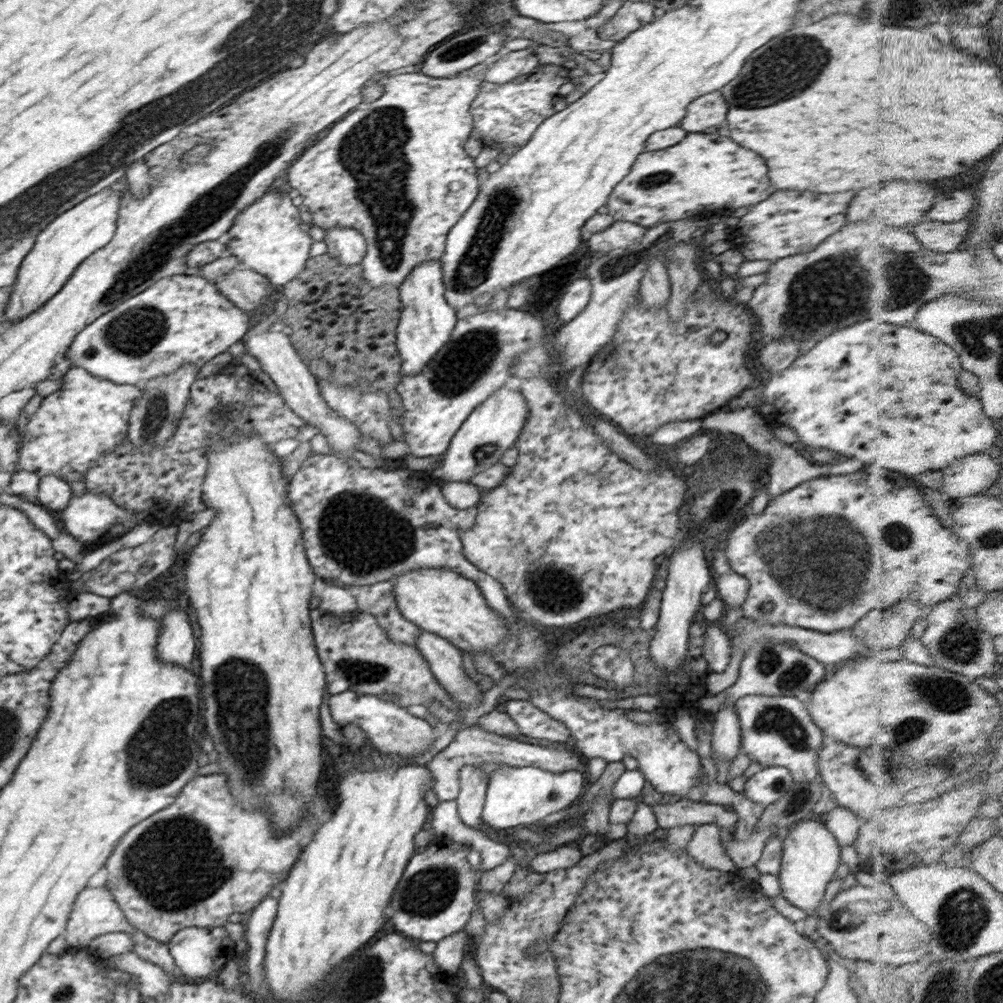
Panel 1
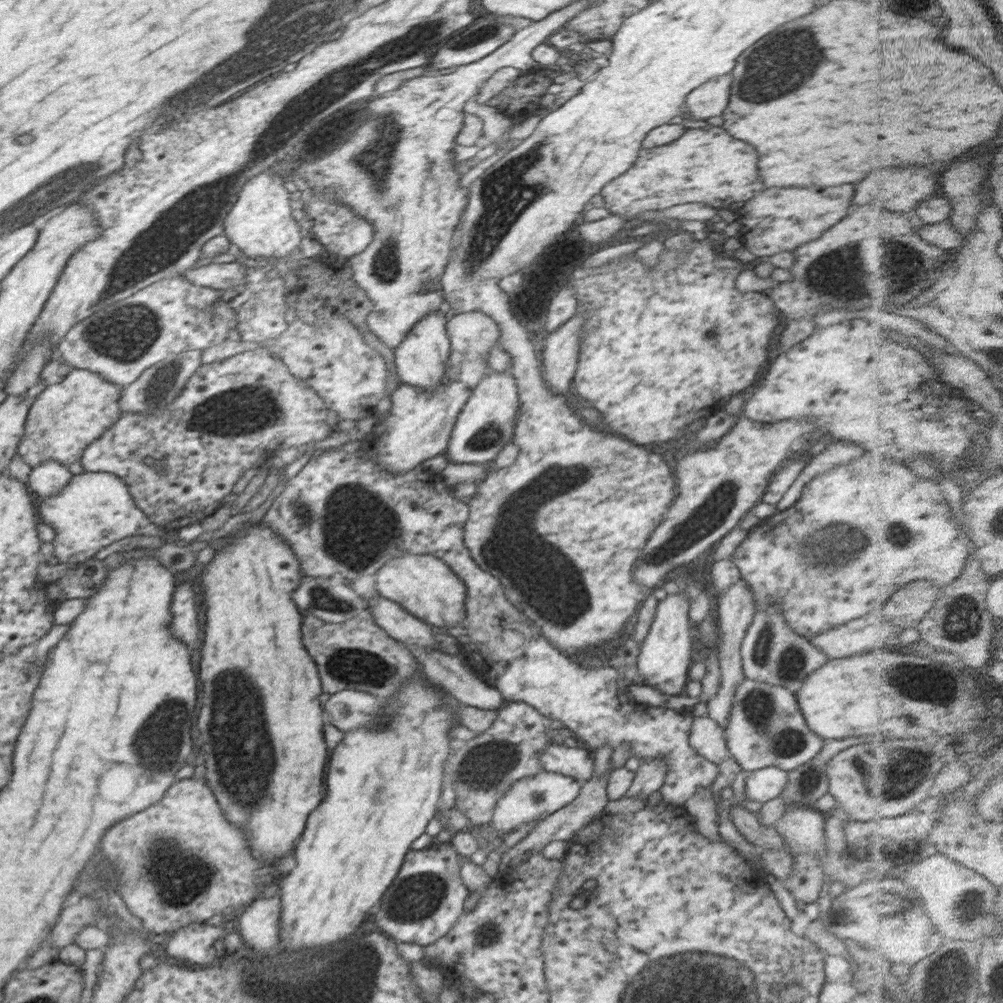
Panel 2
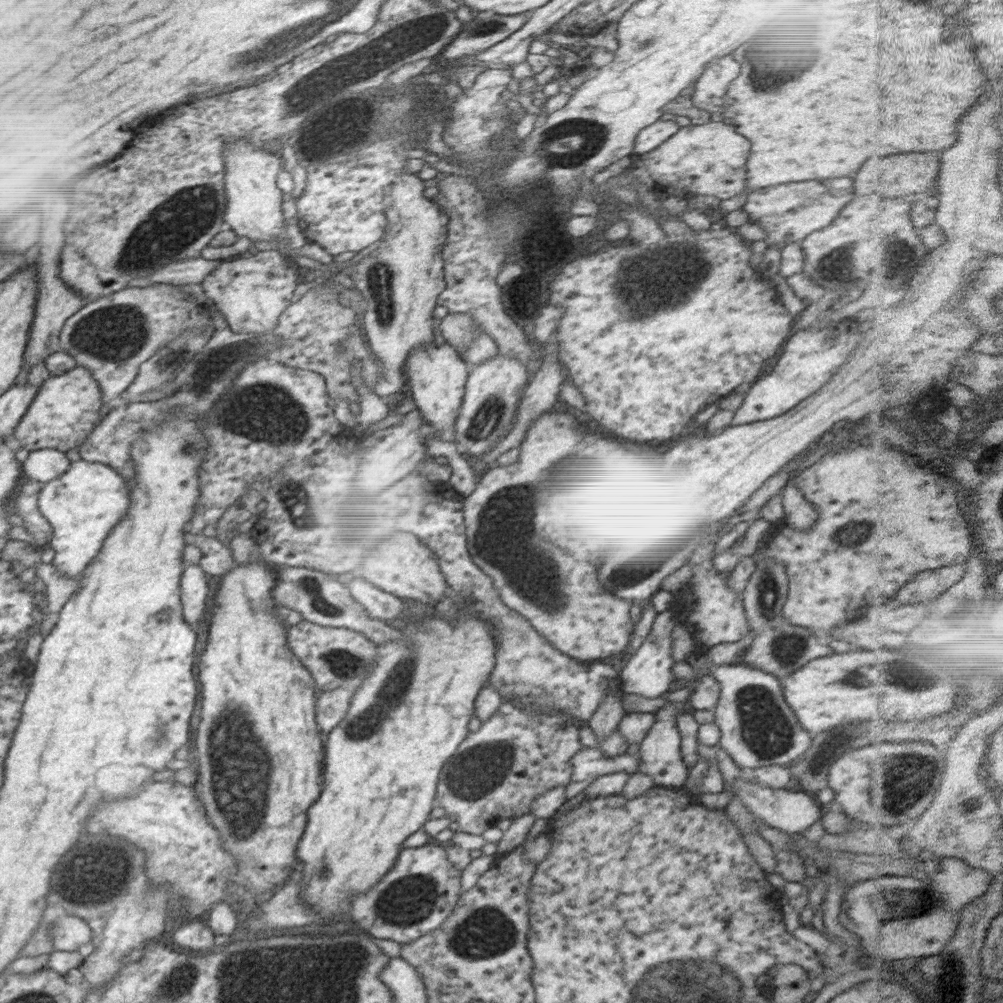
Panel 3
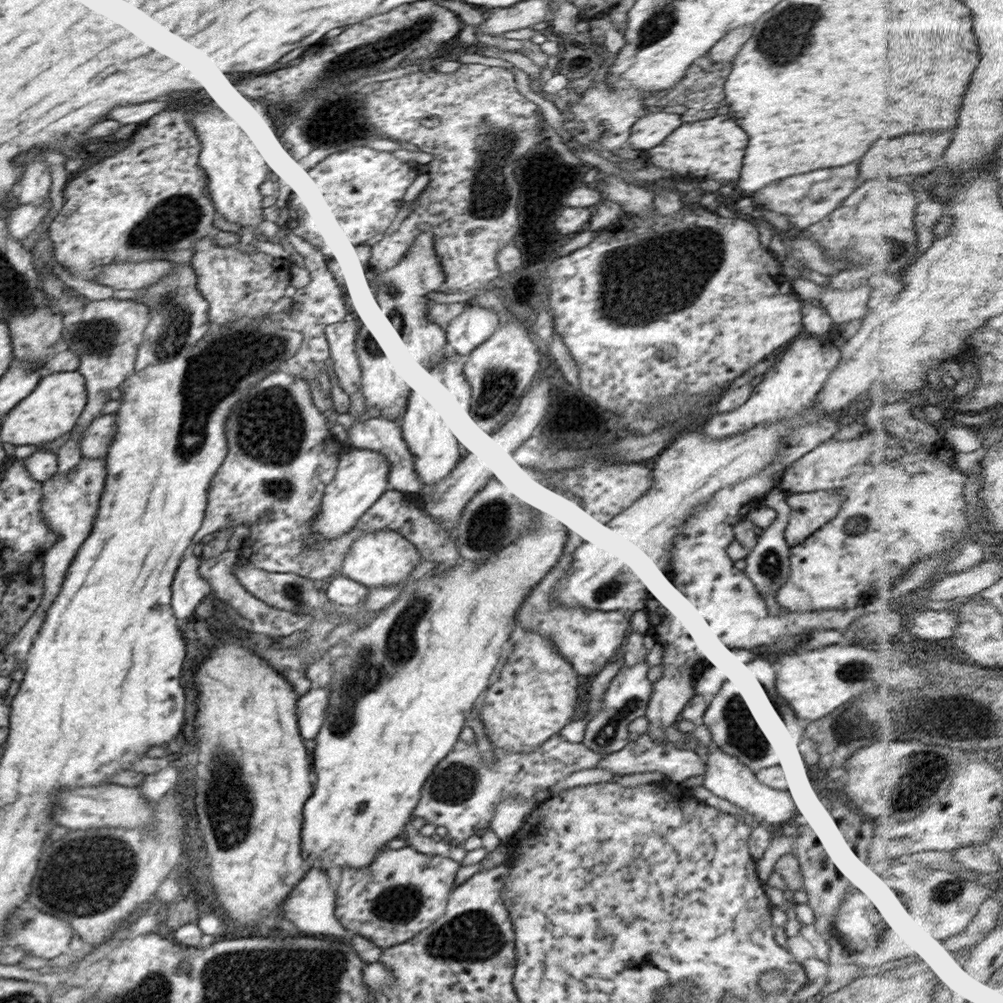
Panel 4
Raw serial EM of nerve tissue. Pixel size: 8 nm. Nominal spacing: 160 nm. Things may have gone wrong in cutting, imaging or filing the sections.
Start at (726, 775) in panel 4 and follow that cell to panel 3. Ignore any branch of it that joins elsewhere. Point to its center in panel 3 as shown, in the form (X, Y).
(793, 812)

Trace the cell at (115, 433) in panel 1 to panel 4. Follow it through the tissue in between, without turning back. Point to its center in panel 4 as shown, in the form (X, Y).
(51, 412)

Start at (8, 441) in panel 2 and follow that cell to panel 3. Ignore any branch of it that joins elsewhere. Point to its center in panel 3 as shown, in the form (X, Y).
(9, 409)

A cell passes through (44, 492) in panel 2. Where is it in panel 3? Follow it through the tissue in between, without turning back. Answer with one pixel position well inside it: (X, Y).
(43, 466)

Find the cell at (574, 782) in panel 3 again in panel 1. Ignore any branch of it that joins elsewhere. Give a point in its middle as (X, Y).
(472, 745)

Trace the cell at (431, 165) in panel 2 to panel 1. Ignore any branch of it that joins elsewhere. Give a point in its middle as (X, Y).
(397, 170)

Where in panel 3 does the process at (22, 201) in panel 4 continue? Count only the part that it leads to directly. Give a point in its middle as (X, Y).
(57, 302)

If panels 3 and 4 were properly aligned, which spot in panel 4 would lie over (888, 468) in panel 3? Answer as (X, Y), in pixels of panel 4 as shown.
(890, 466)

